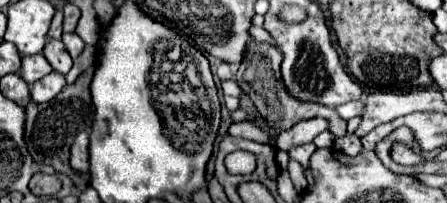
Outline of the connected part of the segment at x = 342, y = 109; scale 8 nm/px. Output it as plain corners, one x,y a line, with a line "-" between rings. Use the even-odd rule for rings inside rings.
356,100
356,102
348,102
348,104
342,104
342,106
336,106
336,112
344,118
344,120
350,120
352,116
360,116
364,112
364,102
362,100

